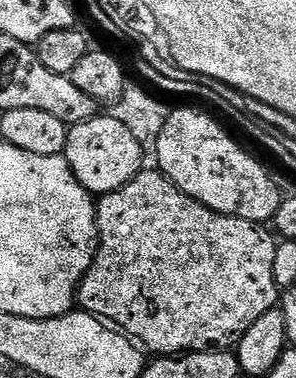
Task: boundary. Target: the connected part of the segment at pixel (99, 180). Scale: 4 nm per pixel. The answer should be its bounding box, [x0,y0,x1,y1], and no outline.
[64,113,143,197]

